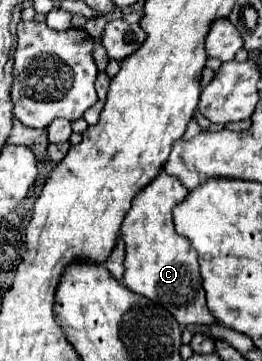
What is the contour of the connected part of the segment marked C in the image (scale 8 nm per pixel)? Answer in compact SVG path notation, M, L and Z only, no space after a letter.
M161 171L157 179L133 199L133 207L121 227L121 237L125 241L125 275L121 281L131 291L163 305L181 325L211 325L215 317L205 303L197 251L191 247L189 239L175 231L171 217L173 207L185 201L187 195L187 187L181 187L175 177Z

